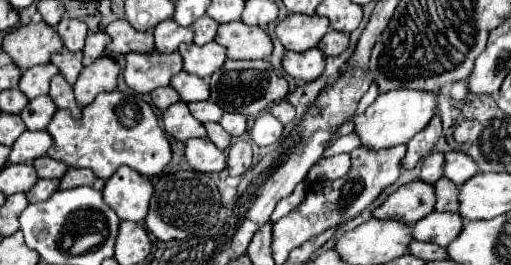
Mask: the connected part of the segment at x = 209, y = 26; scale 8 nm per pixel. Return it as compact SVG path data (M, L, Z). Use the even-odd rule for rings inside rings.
M201 16L199 20L195 20L193 24L191 24L191 30L195 32L195 38L193 38L193 42L195 44L207 44L207 42L211 42L213 38L215 38L215 32L217 32L217 22L213 20L213 18L209 18L209 16Z

